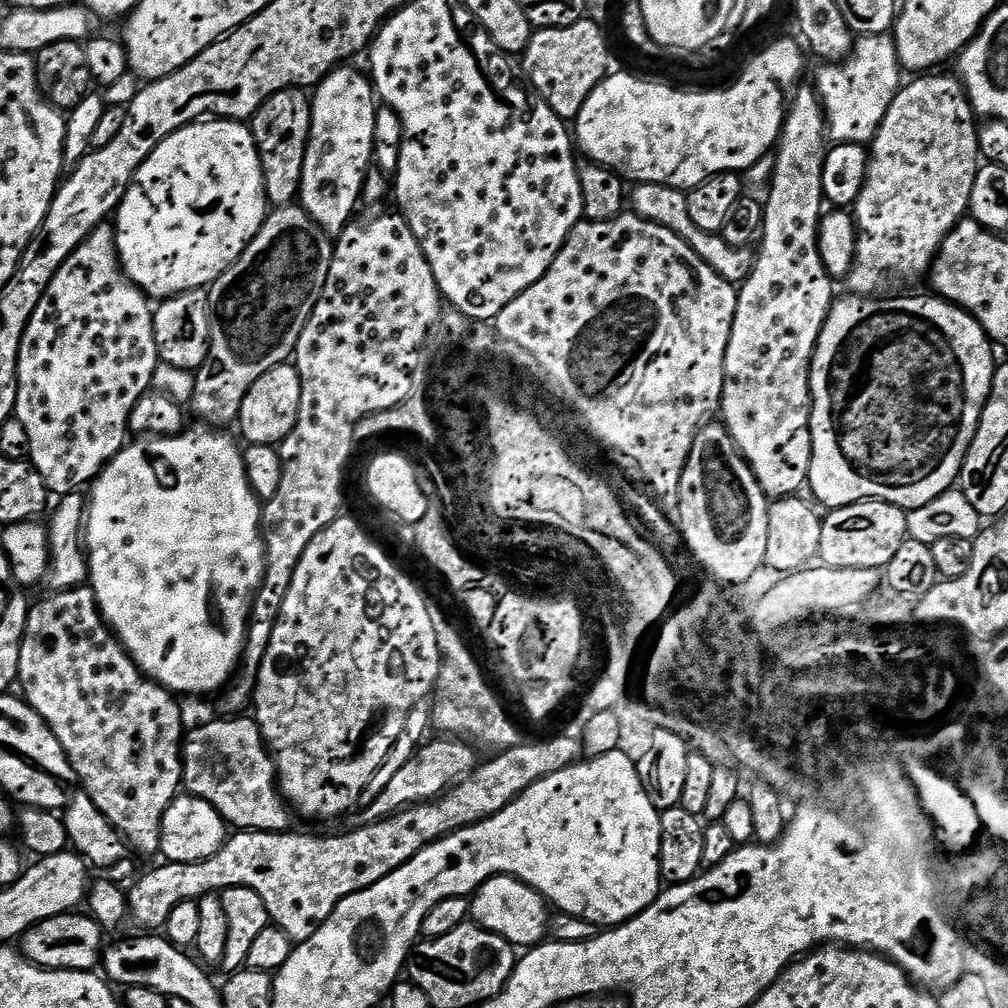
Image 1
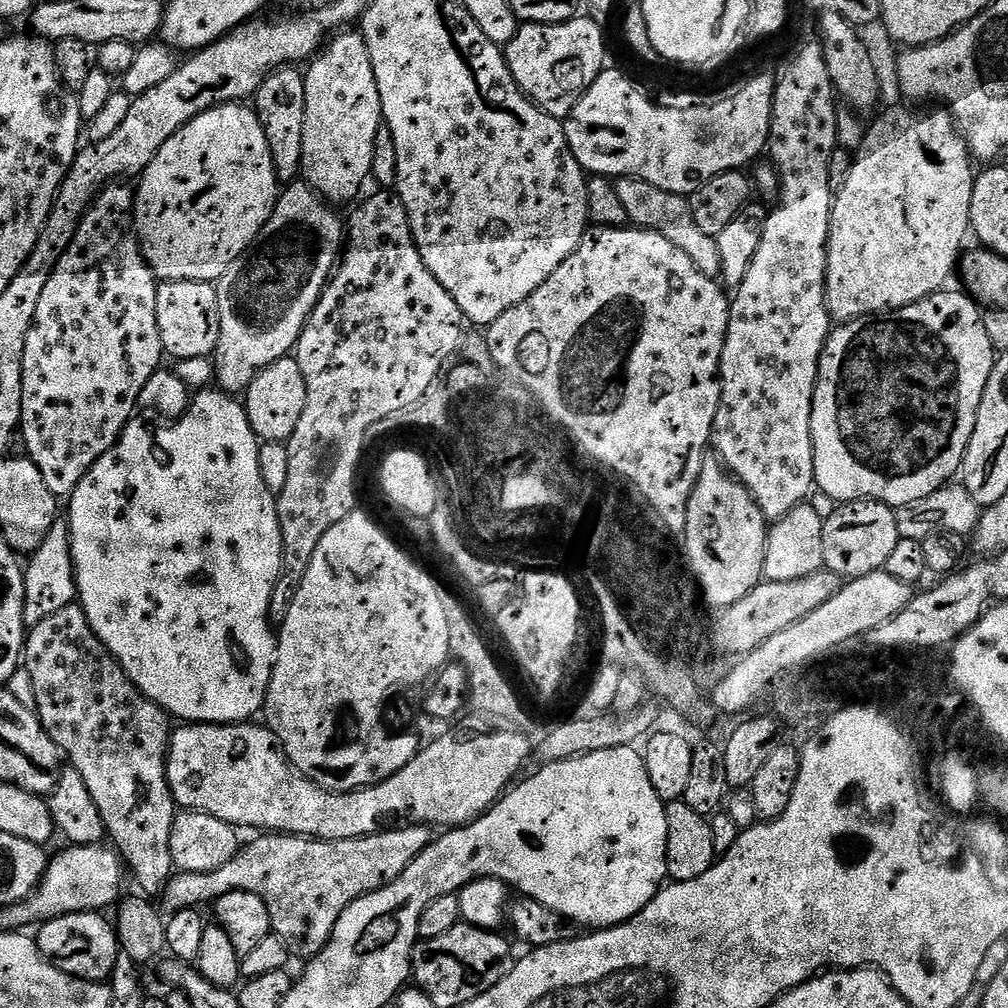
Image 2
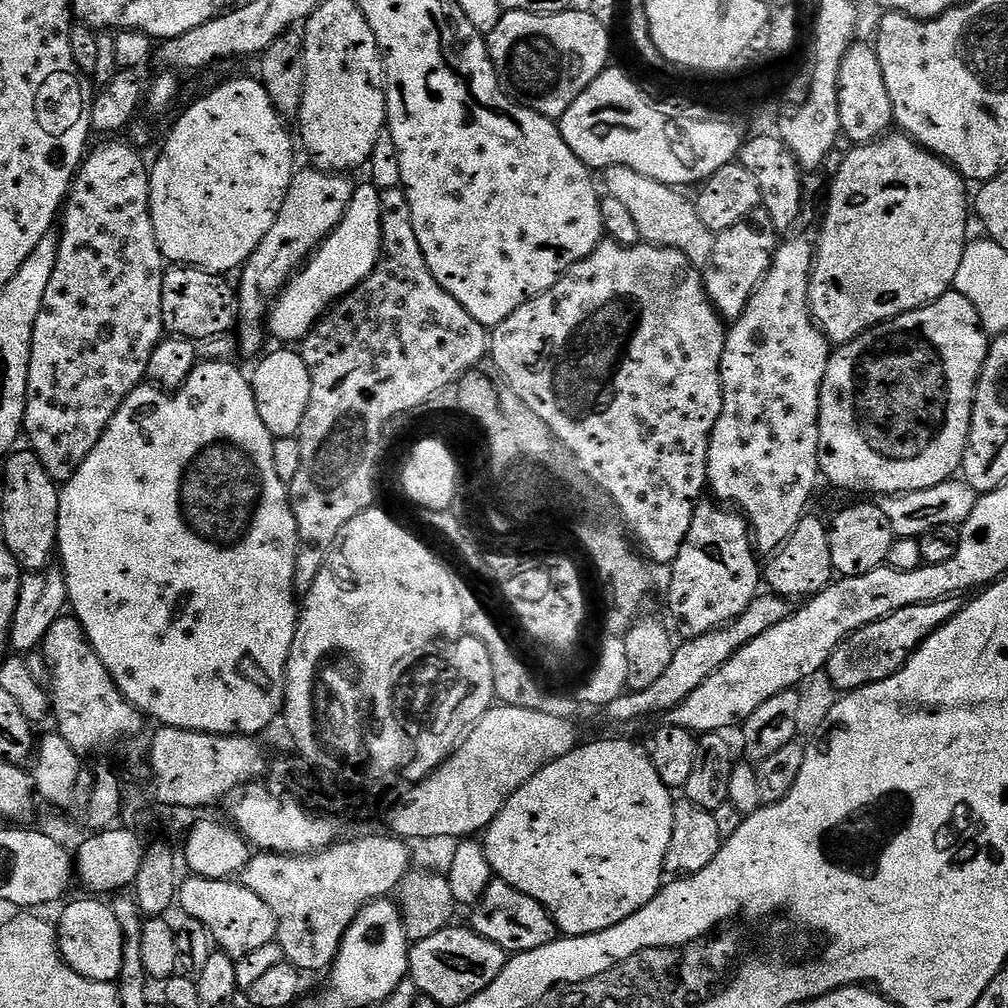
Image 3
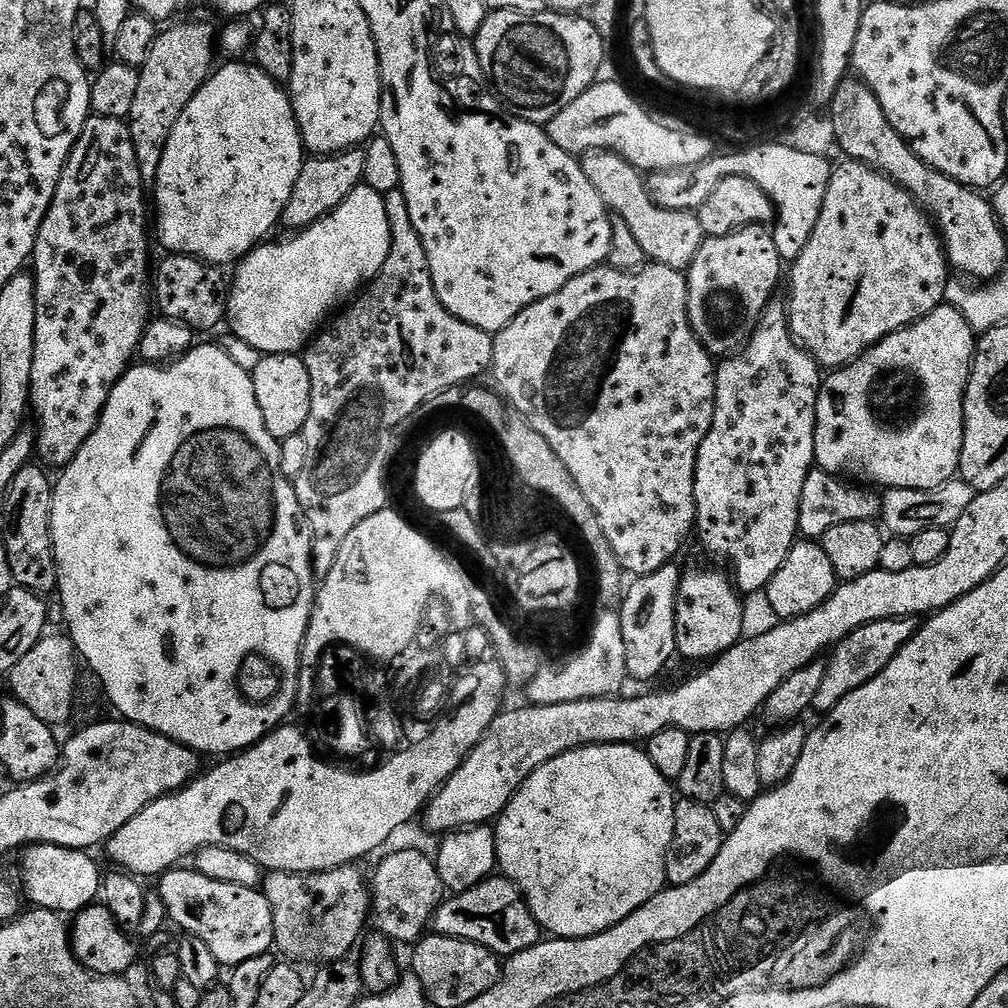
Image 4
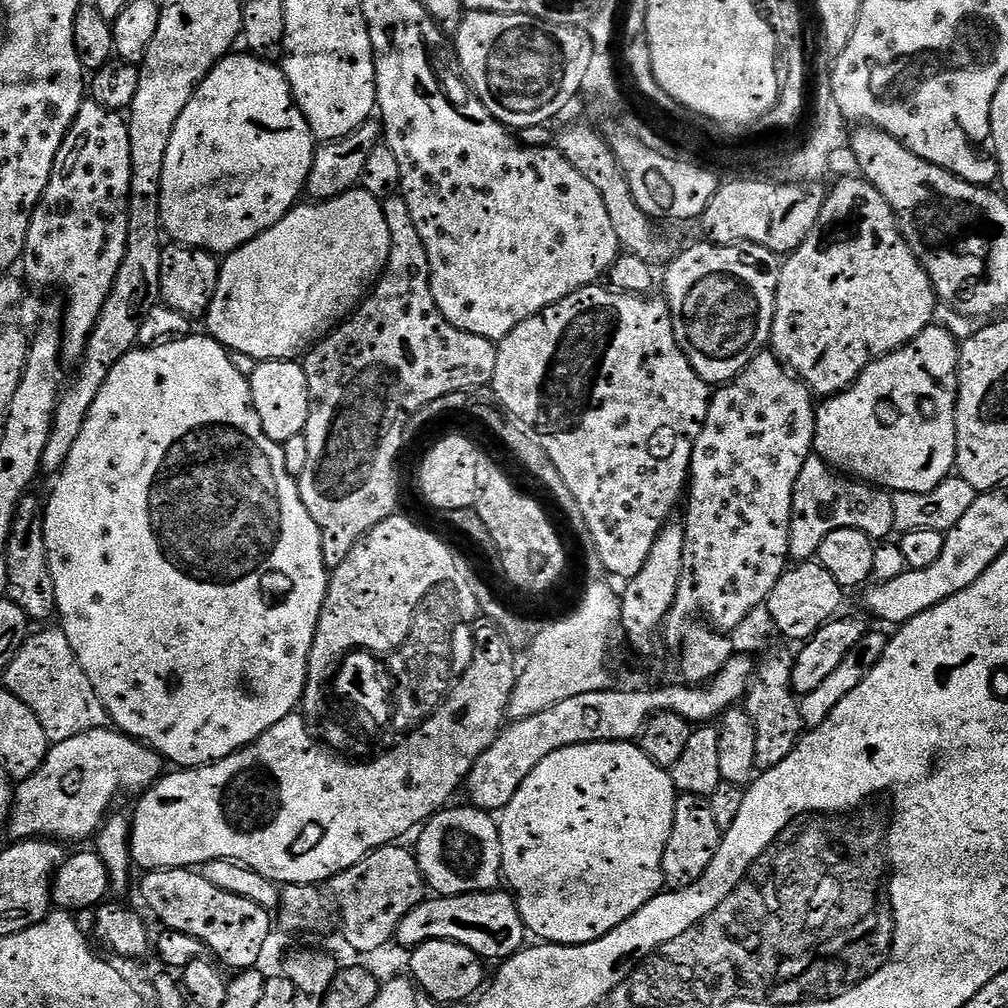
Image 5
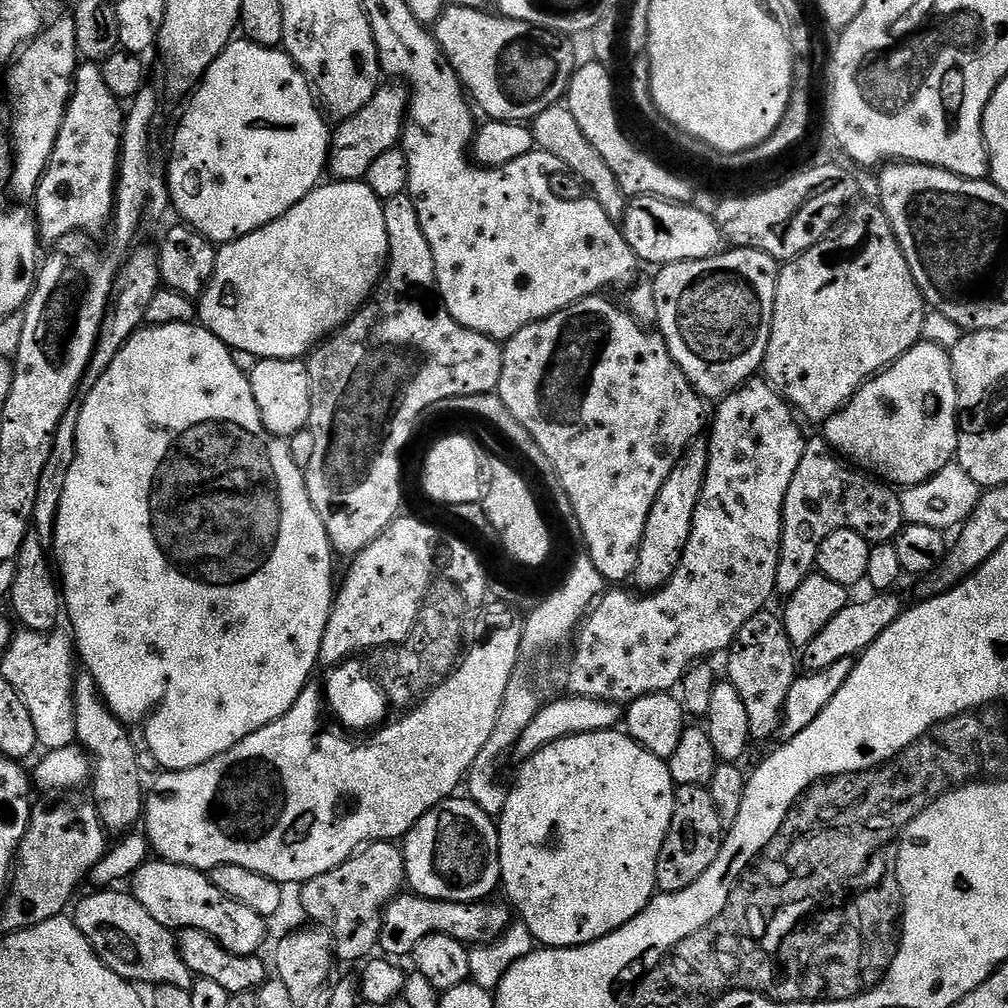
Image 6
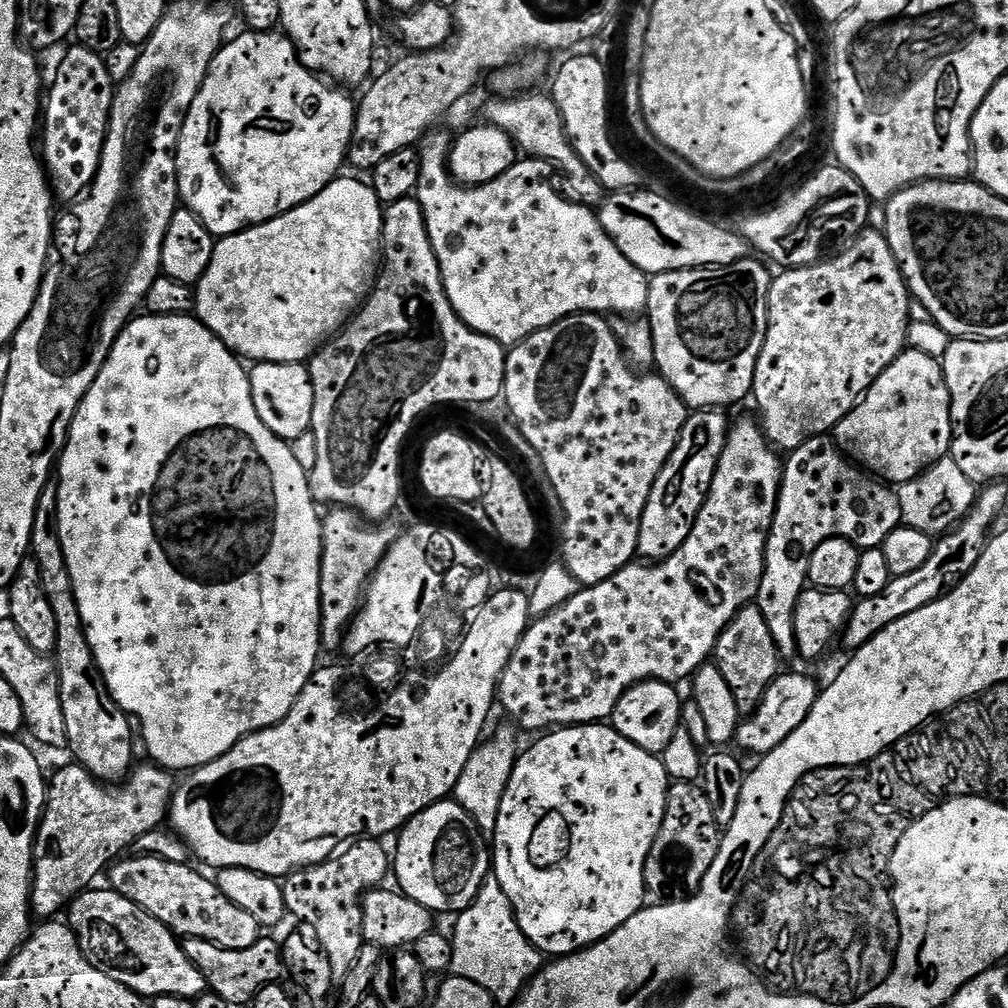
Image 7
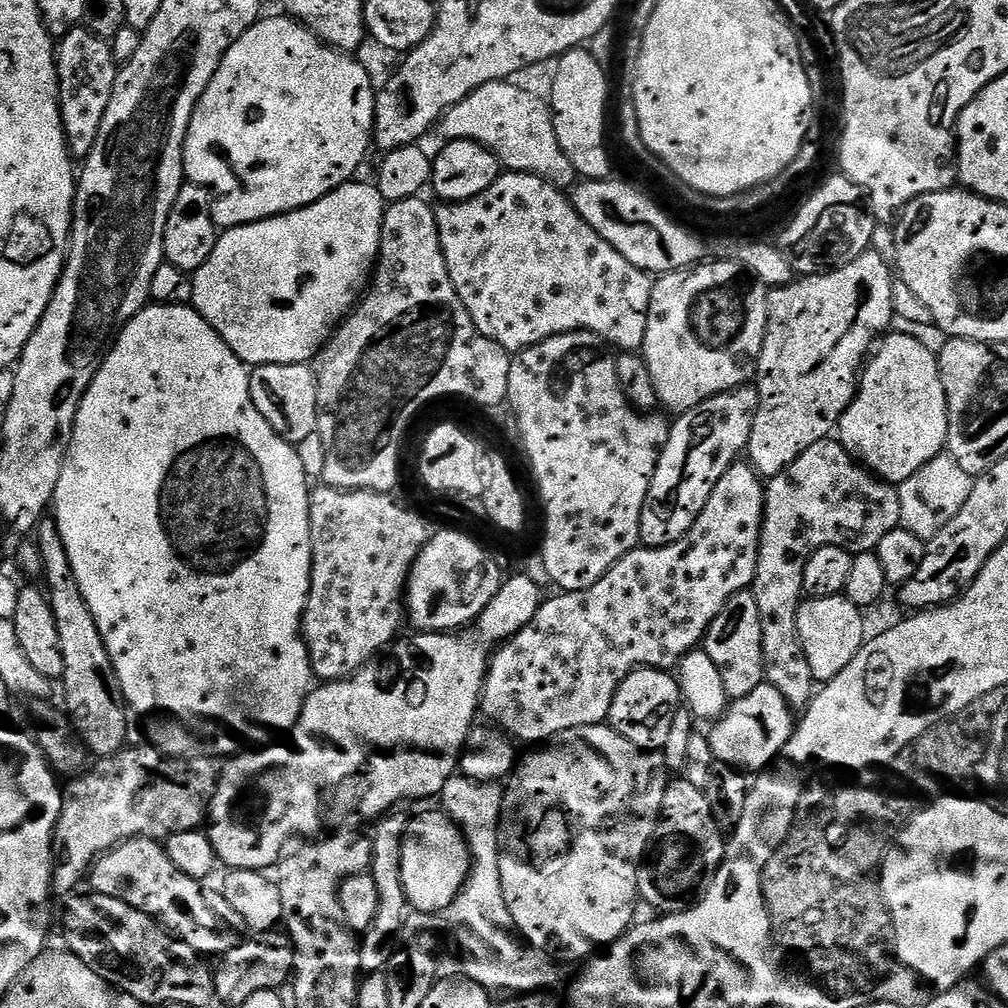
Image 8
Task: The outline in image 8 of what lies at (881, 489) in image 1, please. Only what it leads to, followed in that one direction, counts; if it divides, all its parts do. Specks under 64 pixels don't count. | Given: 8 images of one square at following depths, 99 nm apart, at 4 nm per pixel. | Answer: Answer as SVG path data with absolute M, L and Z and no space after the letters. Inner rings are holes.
M901 332L885 335L875 345L859 377L856 398L840 415L838 439L853 458L893 486L904 484L906 478L918 474L922 466L941 455L948 443L948 403L937 353L926 350L918 338L910 338Z

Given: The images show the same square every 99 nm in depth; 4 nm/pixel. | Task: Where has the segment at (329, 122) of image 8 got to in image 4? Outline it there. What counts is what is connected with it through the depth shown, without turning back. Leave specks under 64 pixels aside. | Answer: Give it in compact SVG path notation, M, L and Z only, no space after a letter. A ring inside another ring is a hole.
M224 62L217 67L208 81L190 98L190 106L182 110L182 118L178 118L174 130L170 130L170 142L166 142L166 150L162 154L162 166L158 166L158 174L154 191L156 191L156 204L154 200L154 236L160 239L160 244L168 254L178 256L192 256L195 260L203 260L205 264L235 265L244 259L253 248L265 243L275 224L279 225L284 218L286 202L290 202L290 194L294 194L294 182L298 182L298 174L302 174L302 166L306 159L304 140L300 136L300 127L292 109L292 97L282 89L281 81L270 74L266 74L254 62Z

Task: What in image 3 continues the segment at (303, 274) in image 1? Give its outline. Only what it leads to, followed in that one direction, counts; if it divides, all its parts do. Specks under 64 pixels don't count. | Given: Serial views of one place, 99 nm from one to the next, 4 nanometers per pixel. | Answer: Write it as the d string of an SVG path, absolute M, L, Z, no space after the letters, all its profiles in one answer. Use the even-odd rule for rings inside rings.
M307 166L295 173L290 182L286 202L274 218L274 226L266 238L258 242L254 254L239 269L240 288L235 289L238 309L238 348L241 353L255 357L266 340L266 313L276 297L284 291L289 280L308 263L309 256L320 247L326 237L342 222L344 212L357 190L352 176L338 172L322 172L315 166Z

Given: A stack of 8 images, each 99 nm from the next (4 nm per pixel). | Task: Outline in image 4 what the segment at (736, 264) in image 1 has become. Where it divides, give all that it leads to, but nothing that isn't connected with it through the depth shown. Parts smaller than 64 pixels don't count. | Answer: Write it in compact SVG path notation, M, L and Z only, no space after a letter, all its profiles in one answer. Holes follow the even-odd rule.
M613 152L583 153L580 165L586 178L590 178L590 186L598 190L609 213L622 218L622 222L630 226L630 231L634 233L634 239L638 241L645 257L651 263L670 266L670 270L687 273L706 238L702 222L698 222L695 211L666 210L658 206L650 198L640 169Z

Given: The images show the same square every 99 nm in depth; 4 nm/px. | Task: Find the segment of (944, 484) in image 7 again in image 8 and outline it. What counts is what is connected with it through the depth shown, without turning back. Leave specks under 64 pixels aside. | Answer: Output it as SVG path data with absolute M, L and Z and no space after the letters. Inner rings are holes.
M941 454L934 457L918 470L918 474L906 478L906 482L899 485L901 525L925 542L931 540L942 526L946 526L946 522L950 522L950 518L954 518L954 514L958 514L958 510L962 510L966 498L970 498L973 479L970 473L962 470L962 466L958 466L953 456Z

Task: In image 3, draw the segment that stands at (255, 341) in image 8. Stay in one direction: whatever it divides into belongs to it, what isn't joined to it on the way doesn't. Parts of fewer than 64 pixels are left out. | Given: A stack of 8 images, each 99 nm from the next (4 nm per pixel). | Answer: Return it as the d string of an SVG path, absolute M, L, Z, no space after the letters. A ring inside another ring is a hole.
M370 182L361 183L344 212L342 222L320 243L308 258L308 263L289 280L284 291L276 297L266 316L266 328L276 340L292 346L303 341L321 316L336 301L347 296L376 269L380 261L382 238L381 191Z

